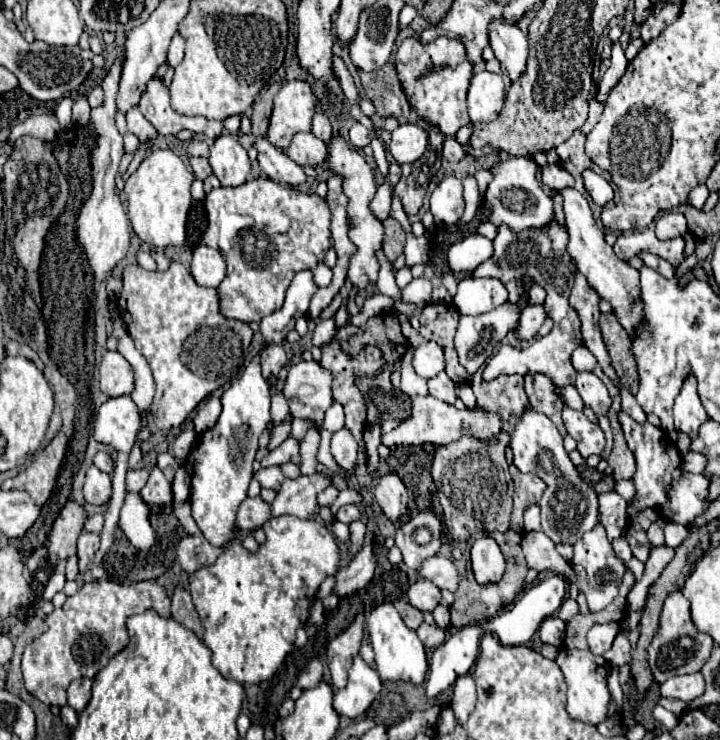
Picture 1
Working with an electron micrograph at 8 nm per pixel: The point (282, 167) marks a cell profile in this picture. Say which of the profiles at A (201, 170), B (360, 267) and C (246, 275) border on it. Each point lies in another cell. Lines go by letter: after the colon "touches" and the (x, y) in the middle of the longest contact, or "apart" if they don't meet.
A: apart
B: apart
C: touches (277, 181)

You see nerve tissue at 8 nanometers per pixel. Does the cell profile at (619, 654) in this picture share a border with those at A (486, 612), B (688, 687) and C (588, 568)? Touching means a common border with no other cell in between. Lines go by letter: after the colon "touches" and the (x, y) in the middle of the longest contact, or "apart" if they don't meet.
A: apart
B: apart
C: apart

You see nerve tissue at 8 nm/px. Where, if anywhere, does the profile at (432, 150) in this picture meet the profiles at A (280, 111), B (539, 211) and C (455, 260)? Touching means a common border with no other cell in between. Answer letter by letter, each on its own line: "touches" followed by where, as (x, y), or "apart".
A: apart
B: apart
C: apart

